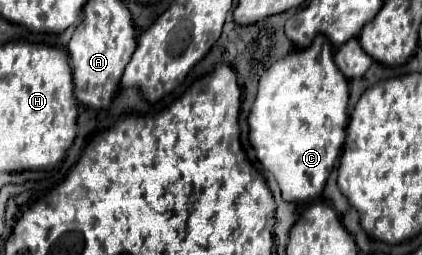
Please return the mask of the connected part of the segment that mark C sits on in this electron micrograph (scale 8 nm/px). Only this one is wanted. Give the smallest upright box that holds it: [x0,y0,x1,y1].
[248,34,350,202]

